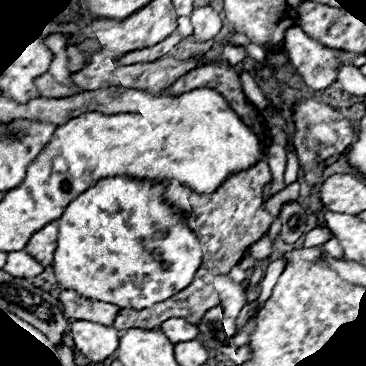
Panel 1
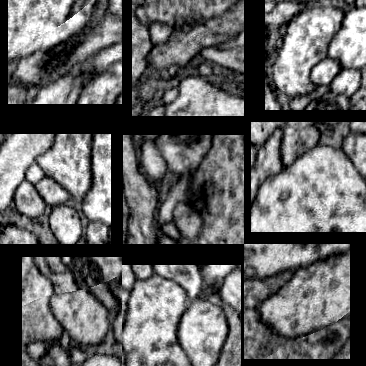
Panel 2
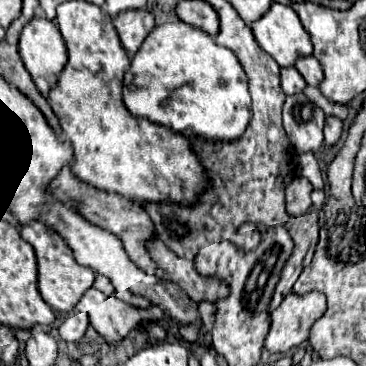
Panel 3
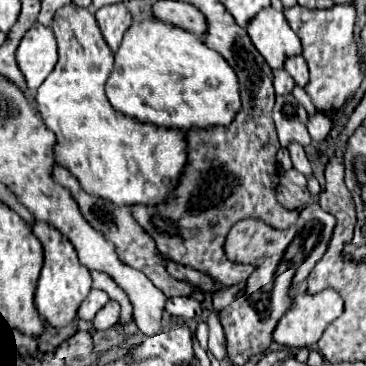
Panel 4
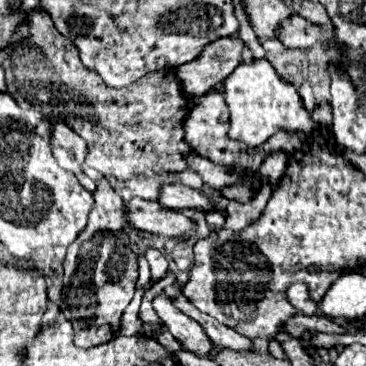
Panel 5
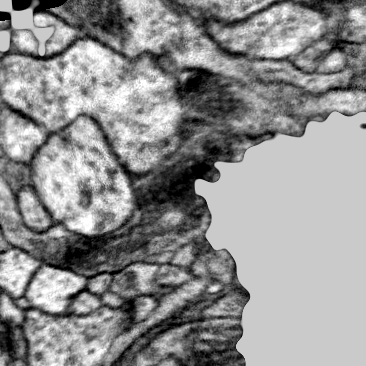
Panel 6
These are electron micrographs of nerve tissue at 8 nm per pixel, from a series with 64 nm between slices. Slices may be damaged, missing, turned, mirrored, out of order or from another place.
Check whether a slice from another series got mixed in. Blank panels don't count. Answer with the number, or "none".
5

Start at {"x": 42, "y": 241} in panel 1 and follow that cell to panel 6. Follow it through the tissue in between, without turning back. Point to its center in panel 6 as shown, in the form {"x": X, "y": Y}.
{"x": 18, "y": 137}

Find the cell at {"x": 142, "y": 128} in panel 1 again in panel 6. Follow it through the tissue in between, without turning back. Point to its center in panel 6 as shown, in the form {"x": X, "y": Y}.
{"x": 137, "y": 108}

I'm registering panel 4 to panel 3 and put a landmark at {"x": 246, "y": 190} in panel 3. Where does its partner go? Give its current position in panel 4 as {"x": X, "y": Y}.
{"x": 244, "y": 185}

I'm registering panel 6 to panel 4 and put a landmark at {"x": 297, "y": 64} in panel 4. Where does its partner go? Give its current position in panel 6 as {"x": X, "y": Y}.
{"x": 82, "y": 306}

